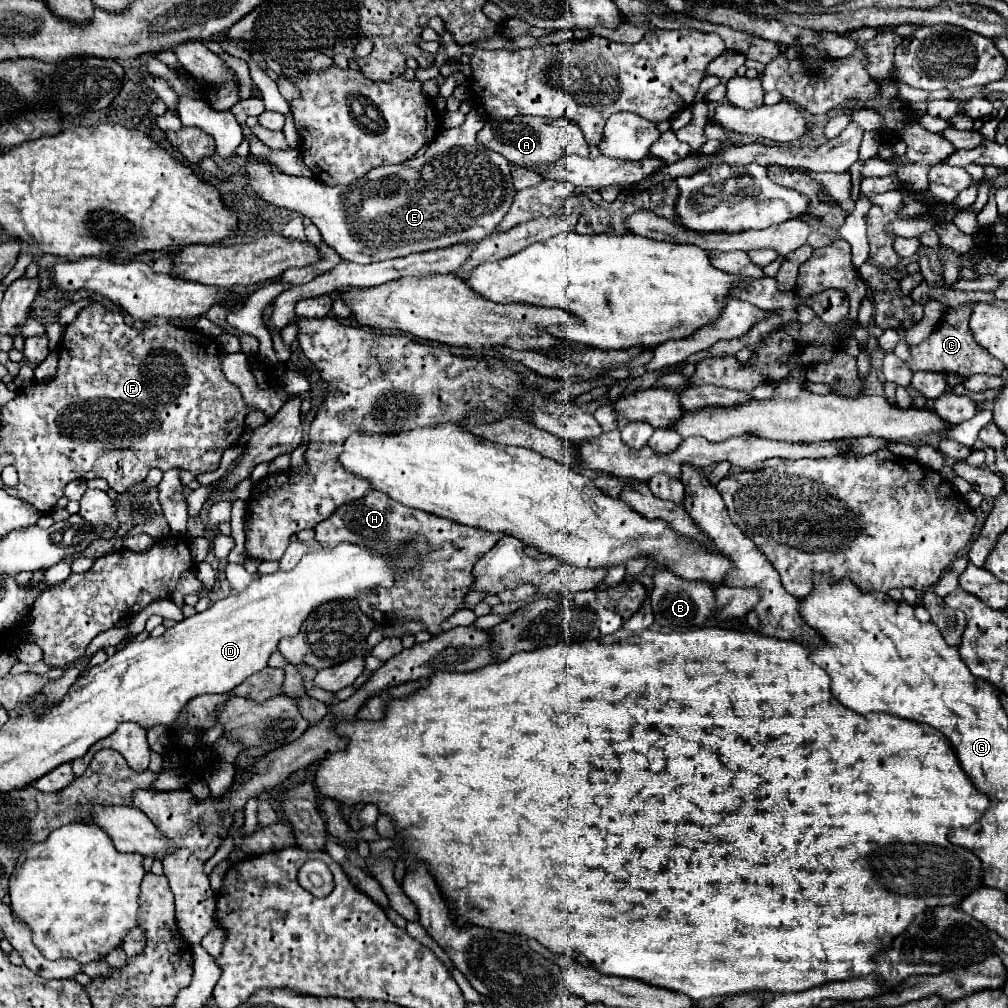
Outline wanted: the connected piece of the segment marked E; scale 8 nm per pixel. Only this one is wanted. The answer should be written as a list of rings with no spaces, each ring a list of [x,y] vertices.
[[[480,107],[472,109],[468,115],[466,115],[466,121],[456,127],[456,129],[444,129],[426,149],[426,153],[418,159],[412,159],[408,163],[400,163],[400,165],[388,165],[388,167],[376,167],[372,169],[368,175],[360,177],[358,181],[354,181],[352,185],[348,187],[332,187],[332,185],[326,185],[322,181],[316,181],[316,179],[310,179],[310,177],[290,177],[290,175],[284,175],[280,173],[276,167],[268,165],[268,163],[262,163],[262,161],[256,161],[256,159],[250,159],[246,169],[248,169],[248,177],[250,177],[250,185],[252,185],[252,191],[256,195],[260,195],[262,199],[266,199],[268,203],[276,205],[276,207],[286,207],[286,209],[292,209],[292,211],[298,211],[302,213],[304,217],[312,219],[312,223],[320,229],[322,233],[322,239],[324,243],[328,243],[336,253],[342,253],[342,259],[348,259],[348,261],[356,261],[356,263],[372,263],[372,261],[384,261],[384,259],[392,259],[392,257],[406,257],[410,253],[420,253],[420,251],[432,251],[432,249],[444,249],[444,247],[452,247],[452,245],[478,245],[482,239],[490,237],[496,233],[496,227],[500,225],[500,221],[504,219],[504,215],[508,213],[512,201],[514,201],[514,195],[516,195],[516,189],[514,189],[514,183],[510,179],[510,165],[508,161],[500,155],[500,153],[494,153],[490,149],[486,149],[484,145],[476,143],[476,133],[484,127],[484,111]]]

